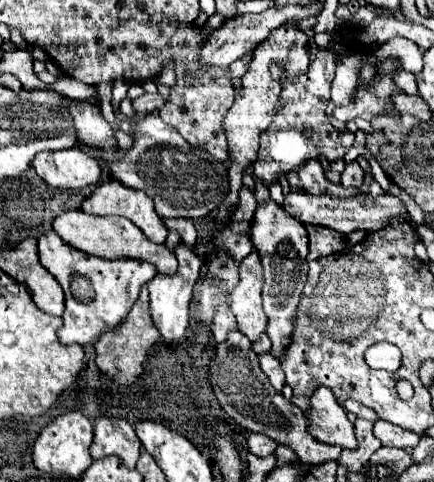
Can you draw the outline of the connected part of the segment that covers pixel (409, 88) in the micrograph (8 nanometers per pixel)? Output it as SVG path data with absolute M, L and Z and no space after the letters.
M398 70L398 72L394 74L394 82L396 82L396 86L398 86L398 88L402 88L406 94L418 95L418 89L416 82L414 82L414 76L412 76L410 72L406 72L406 70Z

